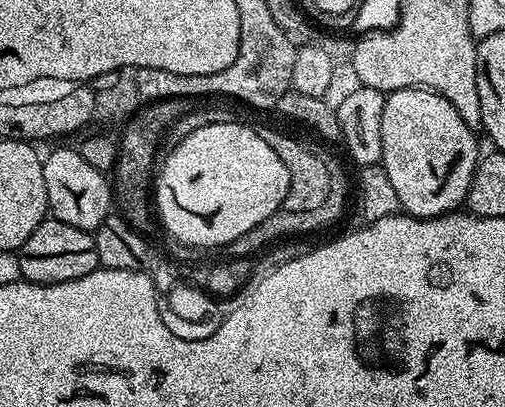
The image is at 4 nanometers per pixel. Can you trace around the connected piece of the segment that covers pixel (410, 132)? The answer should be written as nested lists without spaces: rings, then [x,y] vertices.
[[[408,87],[407,89],[399,89],[398,91],[388,92],[385,96],[385,104],[383,105],[383,153],[381,154],[380,165],[385,167],[388,180],[391,181],[395,188],[396,196],[400,203],[400,210],[407,215],[413,215],[416,219],[434,219],[437,215],[448,215],[456,212],[457,207],[466,202],[469,197],[469,186],[473,180],[473,174],[477,171],[477,160],[479,158],[479,150],[477,151],[477,139],[473,136],[473,131],[468,127],[466,116],[461,115],[455,109],[455,105],[451,105],[451,101],[447,101],[443,96],[437,95],[434,91],[430,91],[423,87]]]

